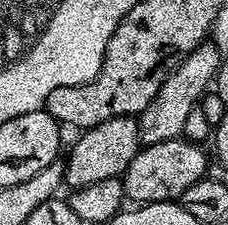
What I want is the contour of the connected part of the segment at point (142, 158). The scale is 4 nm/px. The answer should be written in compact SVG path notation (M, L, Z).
M185 137L143 146L136 153L136 157L132 157L132 165L128 165L128 169L120 177L127 200L134 205L181 200L184 189L196 185L196 181L207 178L206 155L202 150L199 144Z

